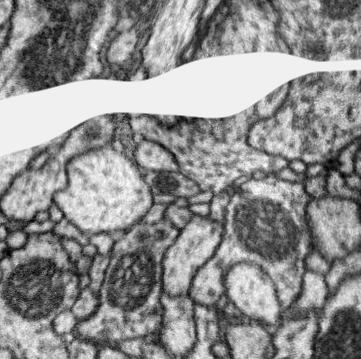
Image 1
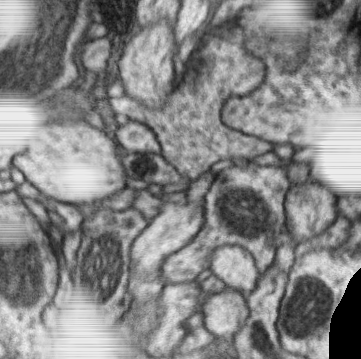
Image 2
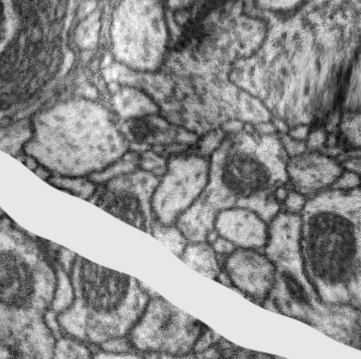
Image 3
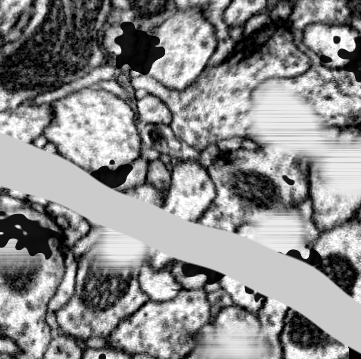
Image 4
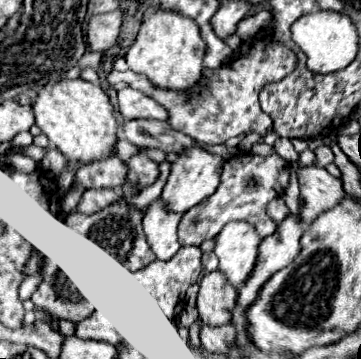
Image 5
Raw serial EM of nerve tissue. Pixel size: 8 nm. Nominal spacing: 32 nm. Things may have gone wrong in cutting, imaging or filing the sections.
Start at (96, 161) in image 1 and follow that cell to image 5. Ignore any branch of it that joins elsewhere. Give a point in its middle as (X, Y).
(76, 115)

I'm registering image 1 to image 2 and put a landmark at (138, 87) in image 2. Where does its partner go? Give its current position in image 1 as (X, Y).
(158, 67)

